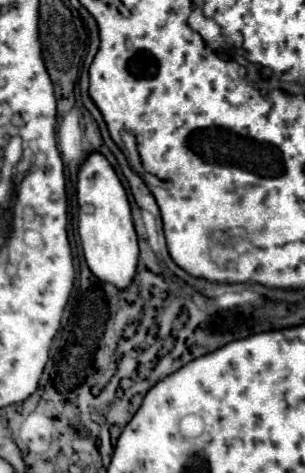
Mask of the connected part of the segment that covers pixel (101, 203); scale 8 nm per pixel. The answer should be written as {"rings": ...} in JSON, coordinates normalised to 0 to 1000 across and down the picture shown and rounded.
{"rings":[[[308,321],[269,347],[256,364],[256,495],[269,507],[275,545],[295,575],[328,592],[374,600],[387,613],[413,613],[446,579],[452,558],[452,507],[433,474],[426,431],[407,393],[393,389],[361,342]]]}

